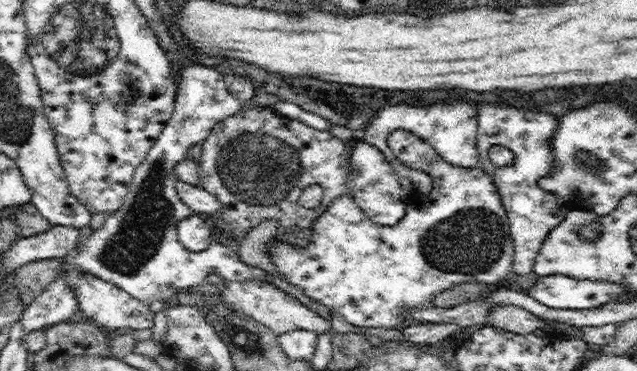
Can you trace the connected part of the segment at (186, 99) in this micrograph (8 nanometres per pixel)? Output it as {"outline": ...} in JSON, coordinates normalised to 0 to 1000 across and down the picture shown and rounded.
{"outline":[[[281,146],[281,156],[284,156],[284,173],[287,173],[290,183],[287,183],[287,194],[281,194],[279,199],[279,240],[273,280],[273,296],[272,307],[268,310],[268,318],[265,318],[262,334],[259,334],[259,345],[256,345],[253,361],[250,361],[246,377],[234,402],[234,410],[228,423],[228,431],[224,431],[224,437],[214,453],[212,469],[207,480],[207,493],[201,507],[203,518],[199,523],[199,531],[196,534],[193,555],[190,555],[190,563],[185,571],[181,571],[177,580],[171,580],[171,585],[166,590],[165,604],[162,604],[162,615],[159,615],[159,620],[152,620],[151,625],[146,623],[146,628],[140,639],[140,647],[137,647],[133,663],[121,674],[121,679],[111,693],[115,720],[118,720],[121,730],[127,730],[127,736],[140,736],[140,741],[149,744],[159,755],[165,755],[177,768],[185,768],[192,776],[193,784],[203,790],[206,798],[210,798],[221,814],[232,822],[235,822],[239,814],[243,814],[243,809],[262,811],[265,809],[265,803],[268,803],[268,798],[279,798],[279,792],[284,784],[295,779],[297,774],[325,765],[325,747],[330,739],[349,744],[355,760],[375,757],[381,763],[388,757],[419,757],[421,747],[418,733],[414,733],[411,725],[394,720],[388,712],[383,712],[377,701],[375,685],[372,682],[372,671],[334,668],[328,679],[306,685],[295,668],[287,666],[284,652],[281,650],[276,612],[279,609],[284,593],[305,582],[306,574],[300,569],[283,539],[281,528],[278,526],[278,499],[275,496],[278,496],[279,480],[278,466],[275,466],[275,442],[278,437],[284,437],[284,431],[294,429],[294,415],[297,415],[297,399],[306,394],[306,388],[322,383],[322,377],[325,377],[325,367],[331,361],[331,350],[339,337],[339,332],[345,332],[347,323],[353,323],[358,313],[366,313],[366,307],[369,307],[369,302],[375,294],[375,280],[372,280],[372,270],[366,275],[366,270],[363,270],[363,259],[359,259],[359,248],[356,248],[356,226],[350,221],[350,199],[344,199],[344,194],[341,194],[341,189],[334,189],[334,183],[325,183],[325,178],[316,178],[316,173],[303,173],[303,167],[297,162],[297,156],[287,156],[284,146]]]}

